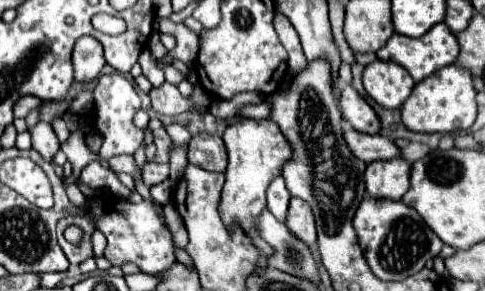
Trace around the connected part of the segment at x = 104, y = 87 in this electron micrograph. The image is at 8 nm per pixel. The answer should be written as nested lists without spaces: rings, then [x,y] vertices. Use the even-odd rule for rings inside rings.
[[[111,73],[111,75],[101,75],[97,79],[95,87],[95,111],[91,119],[91,127],[103,137],[103,145],[99,151],[99,159],[109,159],[117,155],[134,155],[137,147],[144,141],[144,132],[133,125],[133,117],[141,107],[141,99],[133,85],[121,75],[121,73]]]

